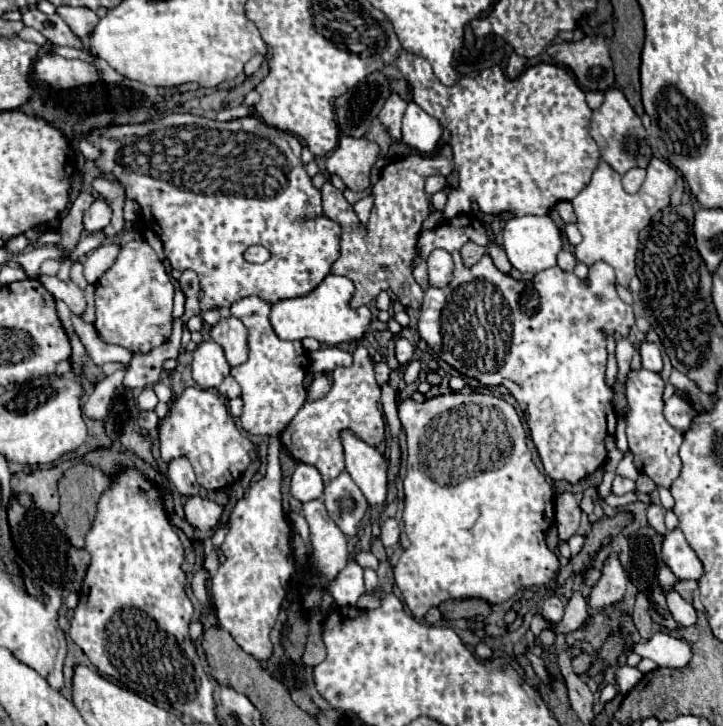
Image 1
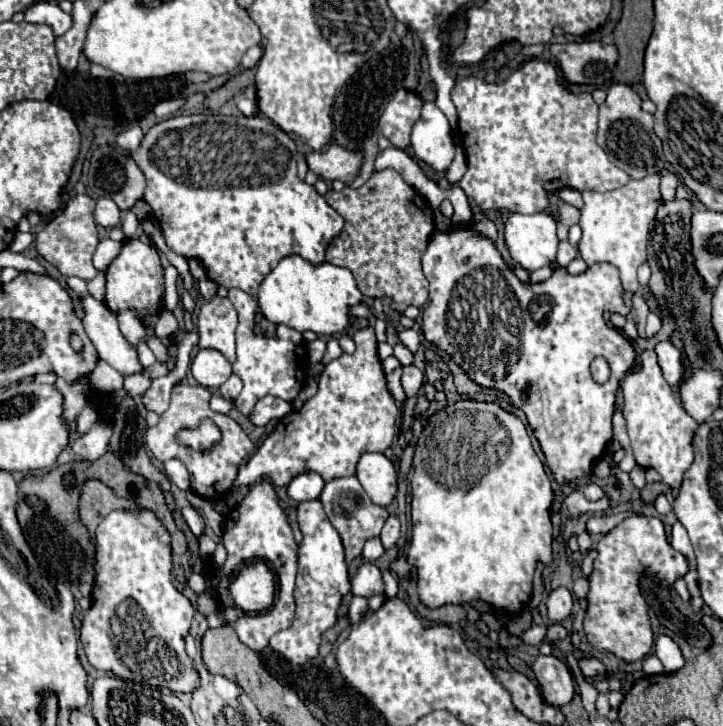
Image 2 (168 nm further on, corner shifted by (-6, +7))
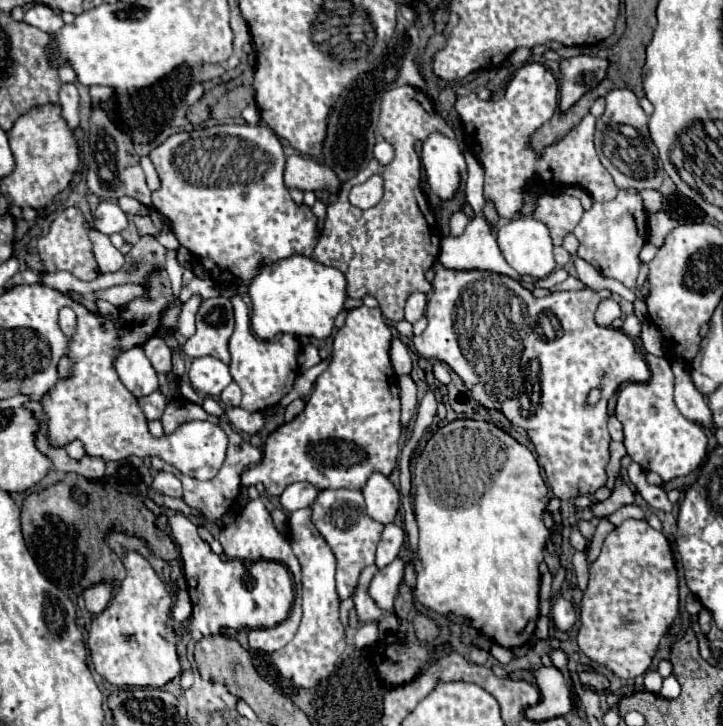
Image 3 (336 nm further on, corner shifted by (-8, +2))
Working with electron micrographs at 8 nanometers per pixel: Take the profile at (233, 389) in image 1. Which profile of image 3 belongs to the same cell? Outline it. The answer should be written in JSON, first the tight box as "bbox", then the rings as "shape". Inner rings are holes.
{"bbox":[219,383,241,407],"shape":[[[237,383],[227,385],[227,387],[223,389],[223,393],[219,395],[219,399],[223,401],[223,405],[233,405],[233,407],[237,407],[237,405],[241,403],[241,389],[239,389],[239,385],[237,385]]]}

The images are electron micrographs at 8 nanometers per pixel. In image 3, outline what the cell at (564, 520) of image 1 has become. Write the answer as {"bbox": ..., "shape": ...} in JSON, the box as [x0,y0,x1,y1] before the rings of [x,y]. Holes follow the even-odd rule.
{"bbox":[573,553,587,591],"shape":[[[575,553],[573,567],[577,571],[577,587],[581,591],[585,591],[587,589],[587,561],[585,561],[585,553]]]}

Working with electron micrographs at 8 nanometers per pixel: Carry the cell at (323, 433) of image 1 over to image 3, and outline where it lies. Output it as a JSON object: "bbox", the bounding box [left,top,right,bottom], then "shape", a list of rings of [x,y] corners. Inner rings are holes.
{"bbox":[243,305,401,495],"shape":[[[365,305],[351,309],[347,313],[345,325],[335,335],[333,359],[329,367],[317,377],[305,409],[293,421],[283,423],[267,437],[263,459],[243,473],[243,485],[249,487],[263,483],[269,495],[281,495],[287,485],[297,481],[313,483],[319,491],[341,487],[361,489],[371,473],[381,471],[383,475],[389,475],[397,461],[401,437],[399,387],[397,375],[389,361],[389,343],[391,331],[383,321],[381,309],[369,309]]]}

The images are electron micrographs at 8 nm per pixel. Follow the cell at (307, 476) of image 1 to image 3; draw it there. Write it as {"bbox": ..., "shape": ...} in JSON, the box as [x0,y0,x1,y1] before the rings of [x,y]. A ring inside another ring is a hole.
{"bbox":[281,483,319,513],"shape":[[[291,483],[281,495],[281,505],[289,513],[297,511],[297,509],[303,509],[303,507],[313,505],[317,493],[319,491],[311,483]]]}

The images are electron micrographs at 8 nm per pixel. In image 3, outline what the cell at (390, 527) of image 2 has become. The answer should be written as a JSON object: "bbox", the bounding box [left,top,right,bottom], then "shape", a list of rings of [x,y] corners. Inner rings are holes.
{"bbox":[375,523,405,567],"shape":[[[387,523],[385,529],[383,529],[379,547],[377,547],[375,565],[377,565],[377,567],[389,565],[389,563],[397,557],[399,549],[401,549],[401,545],[403,545],[403,539],[405,539],[403,529],[401,529],[399,525],[395,525],[395,523]]]}

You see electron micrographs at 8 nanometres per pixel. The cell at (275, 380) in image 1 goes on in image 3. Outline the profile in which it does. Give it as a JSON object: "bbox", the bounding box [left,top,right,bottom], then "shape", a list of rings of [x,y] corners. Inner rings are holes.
{"bbox":[229,295,301,411],"shape":[[[239,295],[231,297],[233,311],[235,311],[235,331],[229,341],[229,353],[231,353],[231,377],[243,391],[241,409],[245,411],[263,411],[267,407],[273,407],[279,403],[283,395],[287,395],[293,389],[295,377],[299,375],[297,355],[301,351],[299,339],[295,335],[283,335],[281,341],[263,341],[255,337],[251,331],[249,321],[249,309],[245,301]]]}

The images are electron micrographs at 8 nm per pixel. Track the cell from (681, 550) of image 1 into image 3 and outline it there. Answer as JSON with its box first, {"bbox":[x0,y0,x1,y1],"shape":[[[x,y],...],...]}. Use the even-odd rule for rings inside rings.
{"bbox":[577,519,679,679],"shape":[[[627,519],[613,529],[595,563],[589,567],[589,585],[581,599],[581,629],[577,643],[595,663],[605,665],[621,679],[647,673],[661,637],[679,613],[679,575],[669,539],[647,525]]]}

